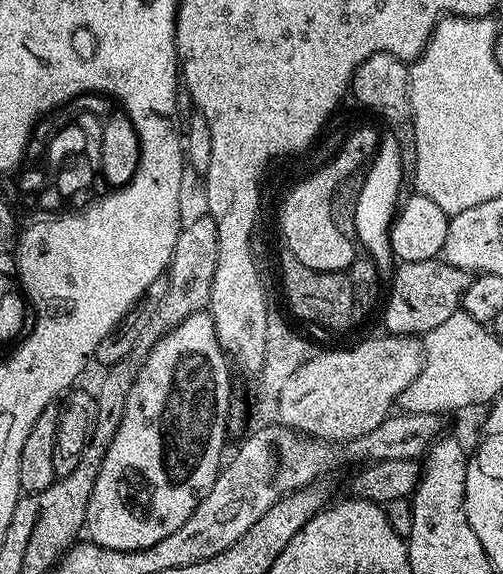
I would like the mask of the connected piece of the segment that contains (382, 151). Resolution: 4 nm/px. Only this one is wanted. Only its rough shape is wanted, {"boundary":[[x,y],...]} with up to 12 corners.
{"boundary":[[392,132],[381,135],[354,208],[355,237],[393,280],[390,226],[403,168]]}

